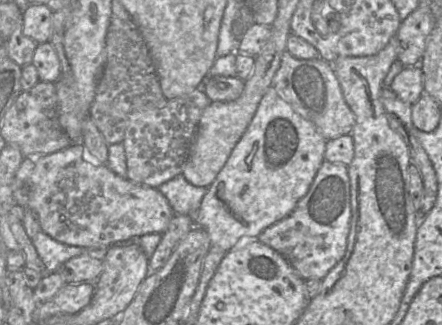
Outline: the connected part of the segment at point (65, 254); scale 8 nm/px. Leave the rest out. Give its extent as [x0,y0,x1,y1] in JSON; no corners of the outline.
[32,231,89,274]

